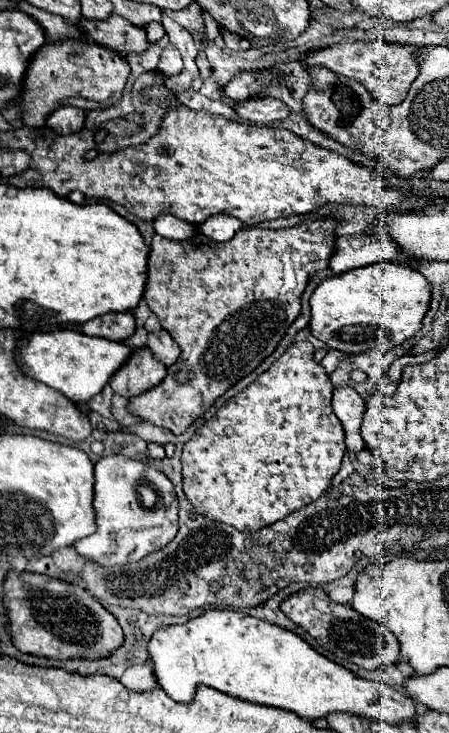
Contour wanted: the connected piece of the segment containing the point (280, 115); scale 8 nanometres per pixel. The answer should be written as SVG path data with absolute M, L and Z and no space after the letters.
M249 97L245 101L235 103L235 111L239 117L251 123L263 123L263 125L271 125L289 115L289 109L285 107L285 103L273 97Z

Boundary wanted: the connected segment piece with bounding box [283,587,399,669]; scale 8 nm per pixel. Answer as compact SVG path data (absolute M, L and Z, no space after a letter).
M309 587L287 597L283 601L283 613L295 625L303 627L311 637L321 639L321 645L333 655L363 669L381 669L399 661L399 641L387 627L383 627L383 623L377 623L357 611L351 611L349 605L331 601L323 589Z

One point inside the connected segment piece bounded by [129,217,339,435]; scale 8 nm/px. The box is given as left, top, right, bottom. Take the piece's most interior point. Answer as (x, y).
(227, 305)

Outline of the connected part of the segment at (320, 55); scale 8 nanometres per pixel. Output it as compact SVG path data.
M345 43L345 45L333 45L327 49L321 49L307 57L305 65L323 65L339 75L351 75L355 81L363 83L377 101L385 105L399 105L415 81L415 75L419 73L417 61L415 61L415 51L419 47L413 45L391 45L391 43Z

